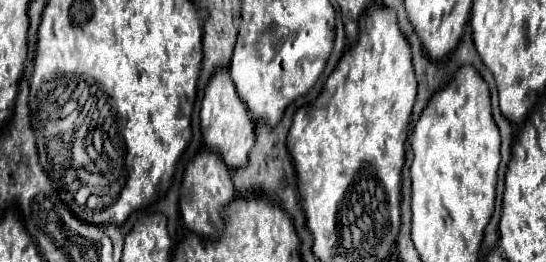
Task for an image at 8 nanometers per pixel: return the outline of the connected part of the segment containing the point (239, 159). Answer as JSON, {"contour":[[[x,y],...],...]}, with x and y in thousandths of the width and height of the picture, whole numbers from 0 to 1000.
{"contour":[[[416,263],[394,271],[394,286],[386,286],[386,317],[379,317],[379,347],[368,393],[368,508],[372,508],[375,561],[397,576],[405,607],[416,622],[416,637],[423,645],[449,637],[452,592],[463,561],[463,500],[467,500],[467,469],[449,393],[434,370],[419,271]]]}

